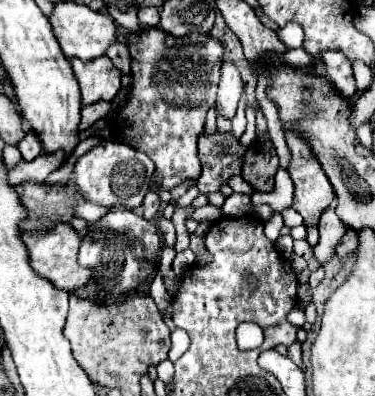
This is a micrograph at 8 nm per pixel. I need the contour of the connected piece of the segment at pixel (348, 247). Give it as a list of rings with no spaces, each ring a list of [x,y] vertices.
[[[347,230],[347,234],[341,238],[341,242],[337,244],[337,258],[339,260],[345,260],[349,254],[353,254],[355,252],[355,248],[357,248],[357,244],[359,244],[359,240],[357,240],[357,234],[353,234],[353,230]]]

